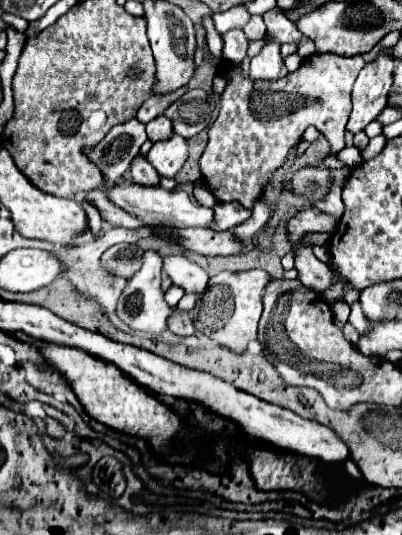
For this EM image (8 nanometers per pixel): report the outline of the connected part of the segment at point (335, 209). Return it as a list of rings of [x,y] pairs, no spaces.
[[[330,185],[328,195],[324,199],[320,199],[320,201],[314,201],[314,207],[324,211],[324,213],[330,213],[334,217],[340,217],[342,211],[344,211],[344,203],[340,199],[340,191],[342,191],[340,185]]]

